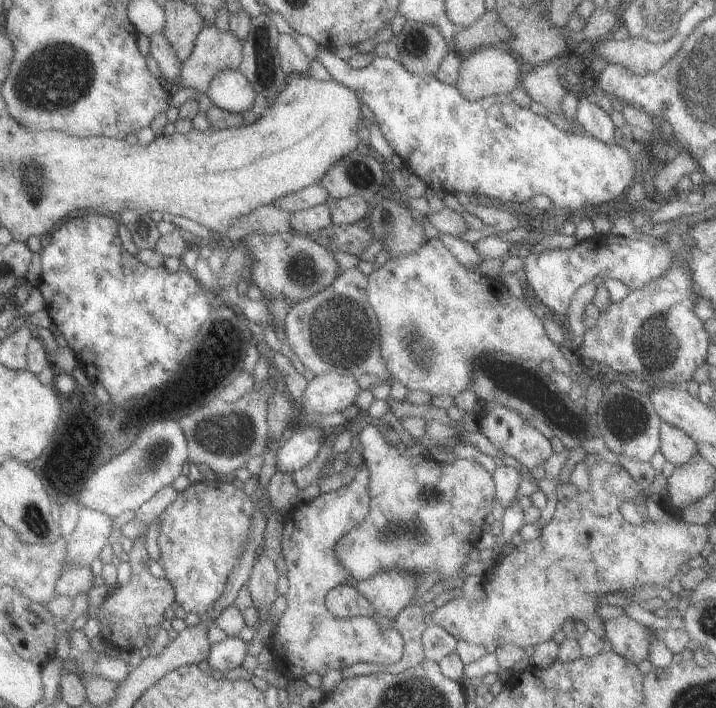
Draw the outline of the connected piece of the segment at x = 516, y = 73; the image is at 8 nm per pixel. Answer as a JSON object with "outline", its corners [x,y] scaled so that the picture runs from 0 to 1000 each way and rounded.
{"outline":[[[676,66],[647,79],[640,99],[637,127],[656,144],[679,136],[712,131],[726,116],[728,86],[707,66]]]}

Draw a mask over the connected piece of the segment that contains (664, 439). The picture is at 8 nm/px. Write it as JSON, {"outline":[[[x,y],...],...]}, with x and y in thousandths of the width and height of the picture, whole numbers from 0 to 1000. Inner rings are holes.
{"outline":[[[926,596],[925,602],[922,602],[920,624],[920,637],[943,660],[958,655],[973,640],[973,624],[969,624],[950,605],[933,597]]]}

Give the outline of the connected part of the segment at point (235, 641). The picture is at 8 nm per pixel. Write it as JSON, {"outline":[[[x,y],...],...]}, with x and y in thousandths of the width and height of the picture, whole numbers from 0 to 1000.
{"outline":[[[317,898],[310,907],[295,908],[288,935],[293,948],[318,949],[332,941],[344,929],[344,907],[330,898]]]}

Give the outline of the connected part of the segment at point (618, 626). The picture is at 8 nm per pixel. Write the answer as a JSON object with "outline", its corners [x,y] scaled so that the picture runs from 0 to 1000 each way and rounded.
{"outline":[[[876,869],[844,879],[844,904],[855,919],[891,938],[905,929],[908,888]]]}

